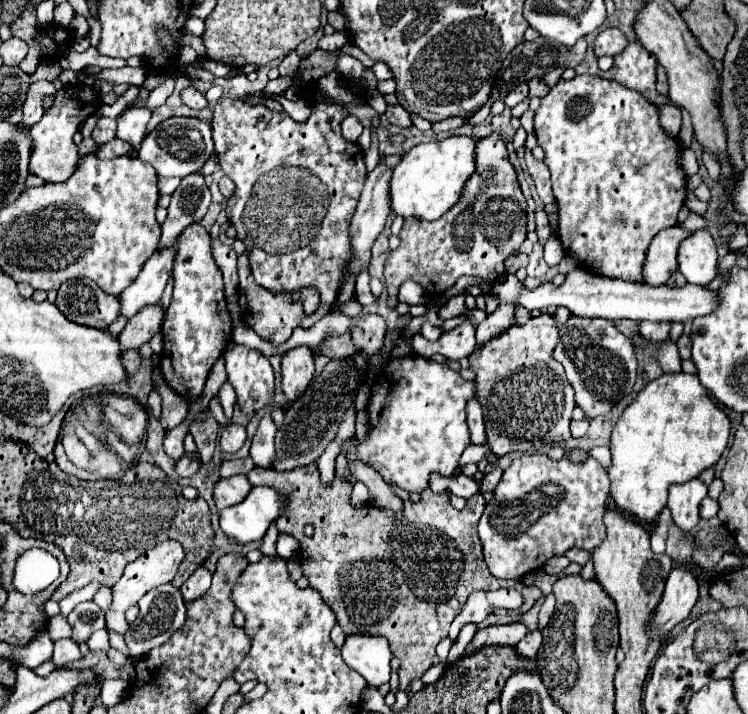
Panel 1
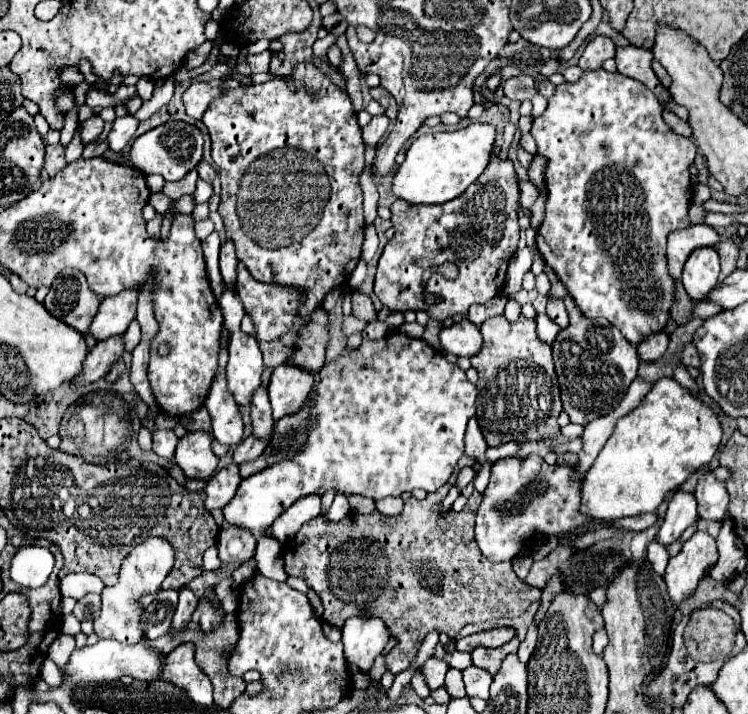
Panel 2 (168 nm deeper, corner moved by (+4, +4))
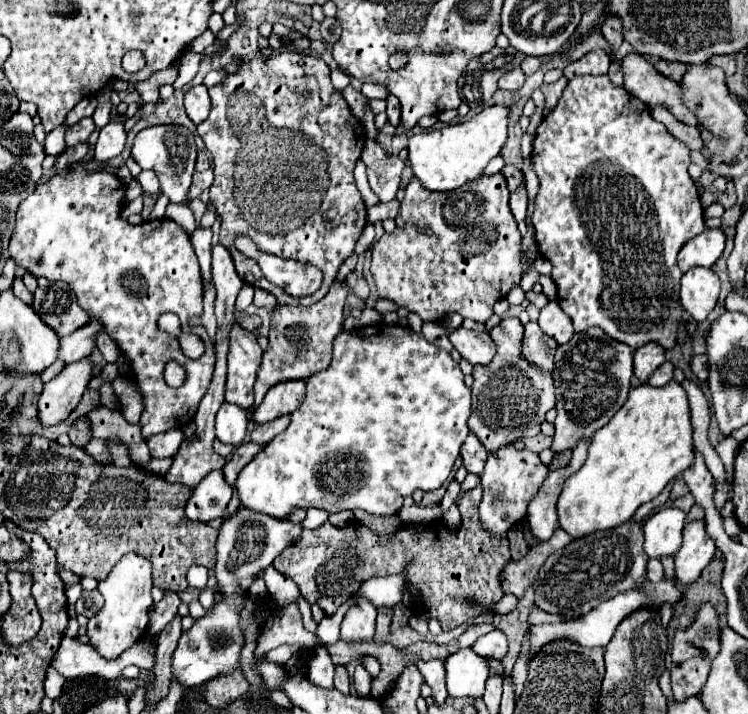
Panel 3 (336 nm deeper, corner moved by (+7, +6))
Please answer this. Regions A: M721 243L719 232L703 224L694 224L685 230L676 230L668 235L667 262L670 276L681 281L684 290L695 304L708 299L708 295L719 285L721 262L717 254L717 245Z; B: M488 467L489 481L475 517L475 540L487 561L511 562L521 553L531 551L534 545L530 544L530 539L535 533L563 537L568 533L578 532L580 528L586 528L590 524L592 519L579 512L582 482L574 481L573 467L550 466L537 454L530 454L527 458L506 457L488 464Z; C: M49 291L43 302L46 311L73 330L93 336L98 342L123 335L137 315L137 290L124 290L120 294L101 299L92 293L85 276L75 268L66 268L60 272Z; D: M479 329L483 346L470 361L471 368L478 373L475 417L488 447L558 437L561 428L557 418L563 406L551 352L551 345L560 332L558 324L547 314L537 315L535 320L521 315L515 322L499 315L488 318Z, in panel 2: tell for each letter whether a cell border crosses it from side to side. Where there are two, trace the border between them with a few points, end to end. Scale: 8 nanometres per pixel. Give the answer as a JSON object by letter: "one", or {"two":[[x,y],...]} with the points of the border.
{"A":{"two":[[715,248],[699,247],[695,249],[685,260],[680,279]]},"B":"one","C":{"two":[[101,299],[95,316],[87,332]]},"D":{"two":[[535,320],[535,334],[542,342],[550,346]]}}

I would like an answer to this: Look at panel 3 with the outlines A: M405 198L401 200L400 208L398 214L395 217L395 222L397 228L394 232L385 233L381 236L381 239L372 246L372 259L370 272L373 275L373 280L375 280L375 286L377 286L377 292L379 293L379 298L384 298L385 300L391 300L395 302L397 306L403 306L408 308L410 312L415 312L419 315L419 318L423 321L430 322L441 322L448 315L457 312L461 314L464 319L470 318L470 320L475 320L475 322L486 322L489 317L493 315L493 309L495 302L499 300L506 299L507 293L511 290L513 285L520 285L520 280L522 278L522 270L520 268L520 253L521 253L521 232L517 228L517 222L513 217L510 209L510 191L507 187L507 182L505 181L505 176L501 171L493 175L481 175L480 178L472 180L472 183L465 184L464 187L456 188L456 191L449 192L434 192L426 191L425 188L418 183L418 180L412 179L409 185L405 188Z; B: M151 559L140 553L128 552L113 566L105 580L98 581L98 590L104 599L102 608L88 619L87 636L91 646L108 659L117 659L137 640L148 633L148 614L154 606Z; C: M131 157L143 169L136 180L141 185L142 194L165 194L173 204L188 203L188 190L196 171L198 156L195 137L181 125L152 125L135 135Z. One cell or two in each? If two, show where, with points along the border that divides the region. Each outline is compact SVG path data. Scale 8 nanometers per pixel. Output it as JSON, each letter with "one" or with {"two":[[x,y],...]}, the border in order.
{"A":"one","B":"one","C":{"two":[[143,170],[150,169],[156,175],[160,193]]}}

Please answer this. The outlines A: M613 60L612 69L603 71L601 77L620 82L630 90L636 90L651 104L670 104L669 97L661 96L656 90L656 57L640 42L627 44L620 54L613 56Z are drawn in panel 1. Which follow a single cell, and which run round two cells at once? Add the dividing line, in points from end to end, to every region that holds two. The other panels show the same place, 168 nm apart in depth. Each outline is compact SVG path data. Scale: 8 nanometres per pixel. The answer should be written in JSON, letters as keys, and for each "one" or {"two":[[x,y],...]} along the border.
{"A":"one"}

